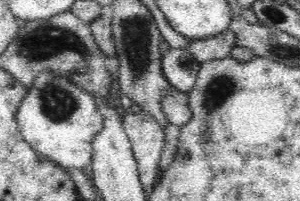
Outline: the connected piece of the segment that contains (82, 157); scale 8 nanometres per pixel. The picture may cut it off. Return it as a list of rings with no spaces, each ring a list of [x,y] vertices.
[[[49,70],[36,76],[16,112],[19,132],[40,155],[66,168],[86,168],[92,162],[92,140],[102,132],[104,120],[94,96]]]

